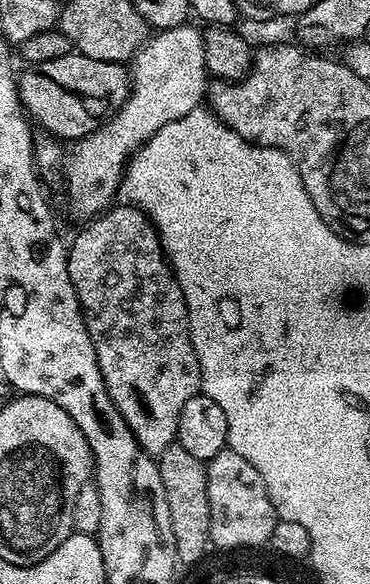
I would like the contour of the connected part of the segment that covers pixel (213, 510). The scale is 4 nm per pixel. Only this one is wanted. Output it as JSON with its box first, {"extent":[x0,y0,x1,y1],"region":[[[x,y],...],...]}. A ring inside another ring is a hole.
{"extent":[206,447,277,548],"region":[[[225,447],[212,460],[206,461],[207,489],[209,490],[209,534],[212,545],[219,548],[259,548],[268,543],[277,523],[275,507],[271,501],[265,482],[261,482],[261,474],[250,462],[245,462],[241,454]]]}

